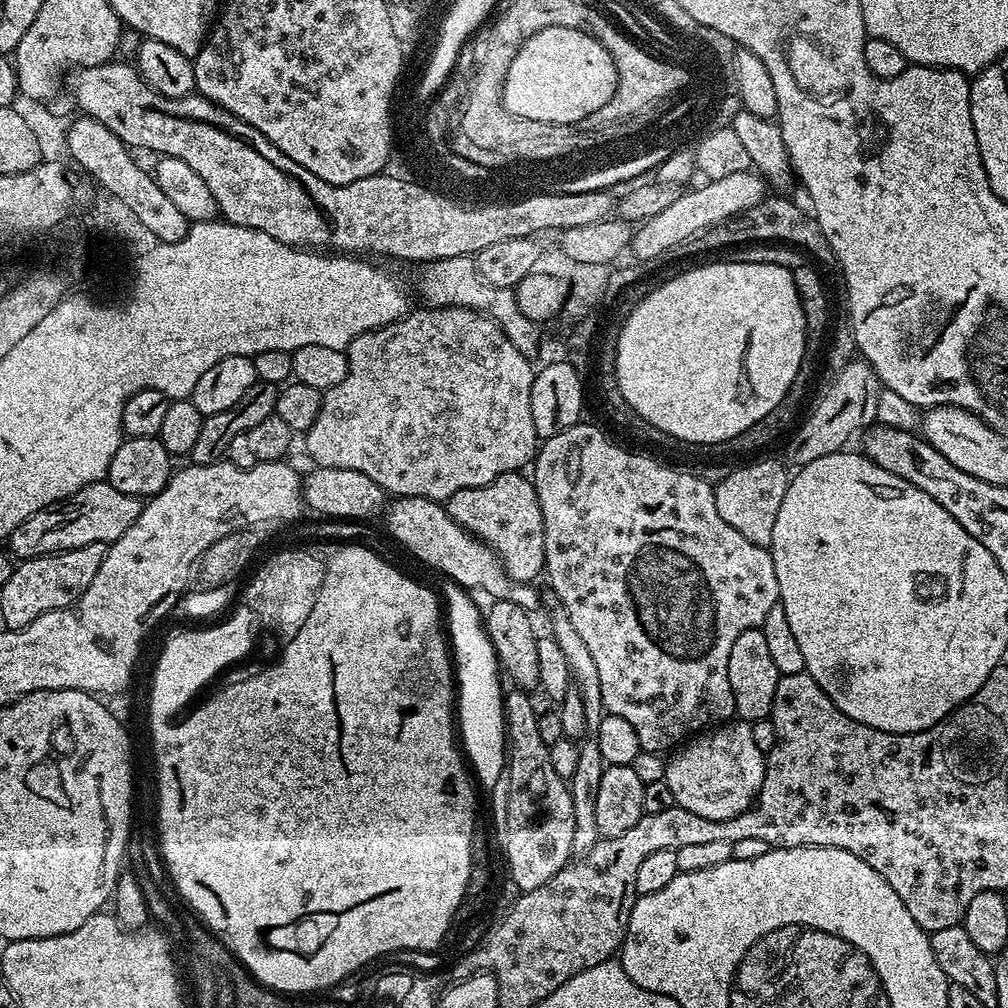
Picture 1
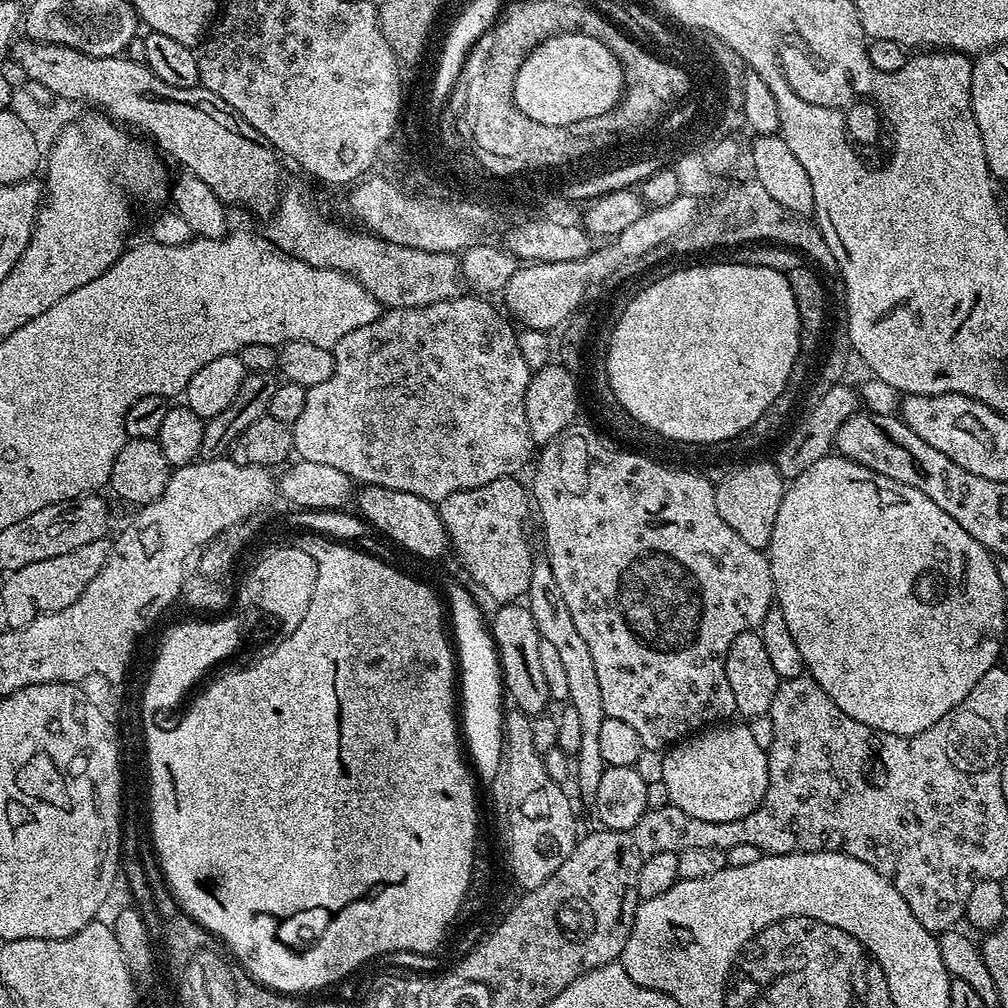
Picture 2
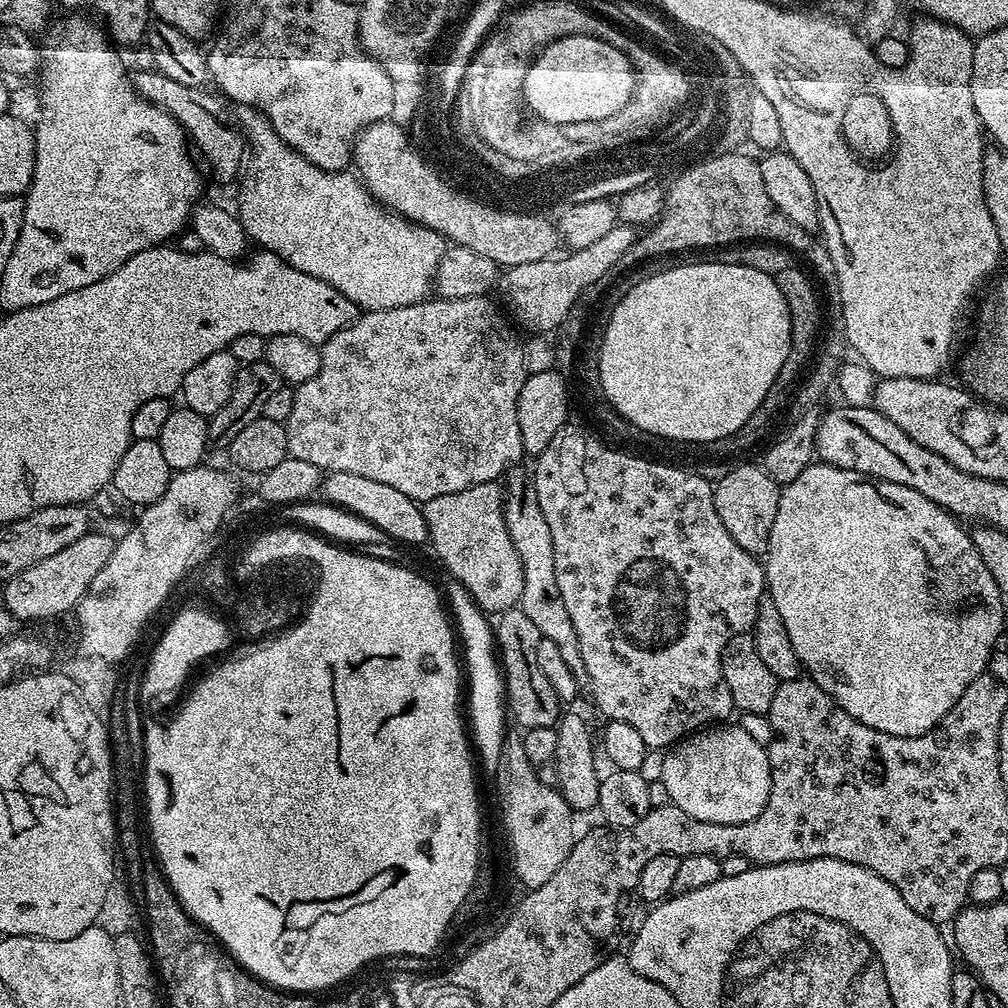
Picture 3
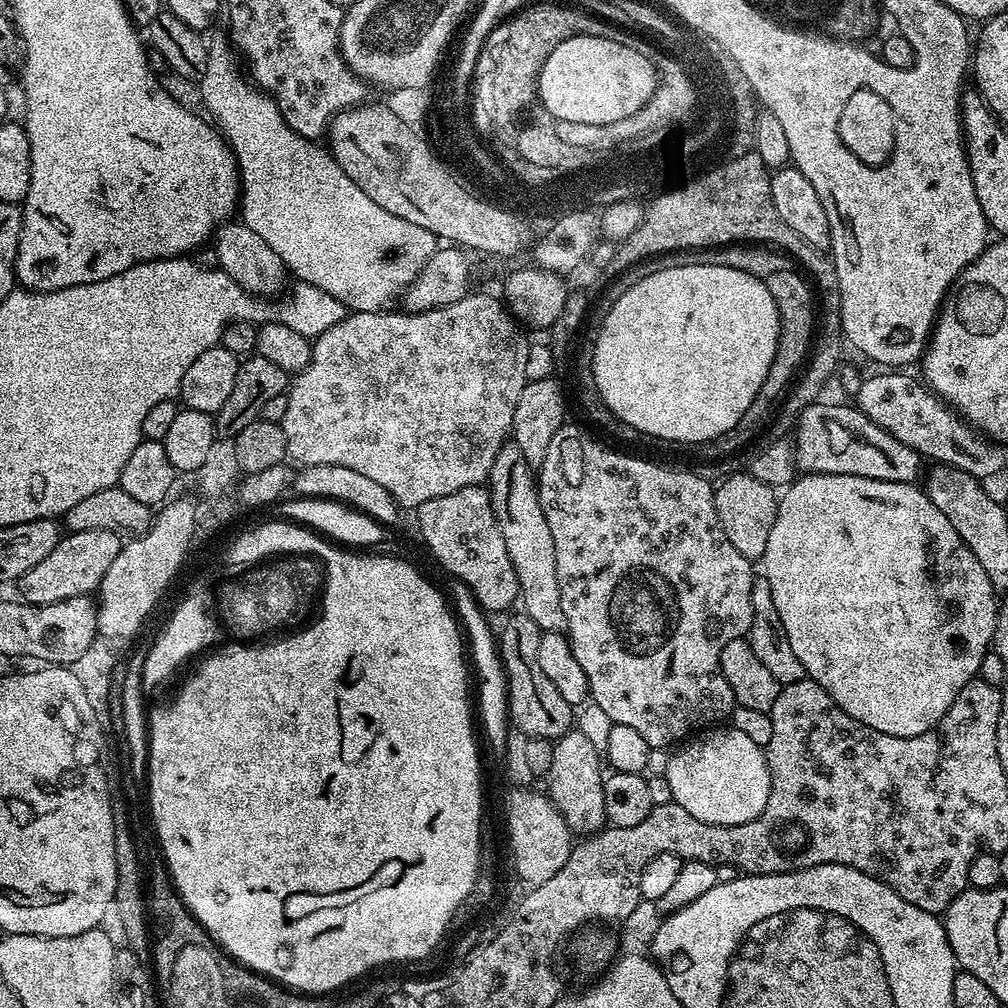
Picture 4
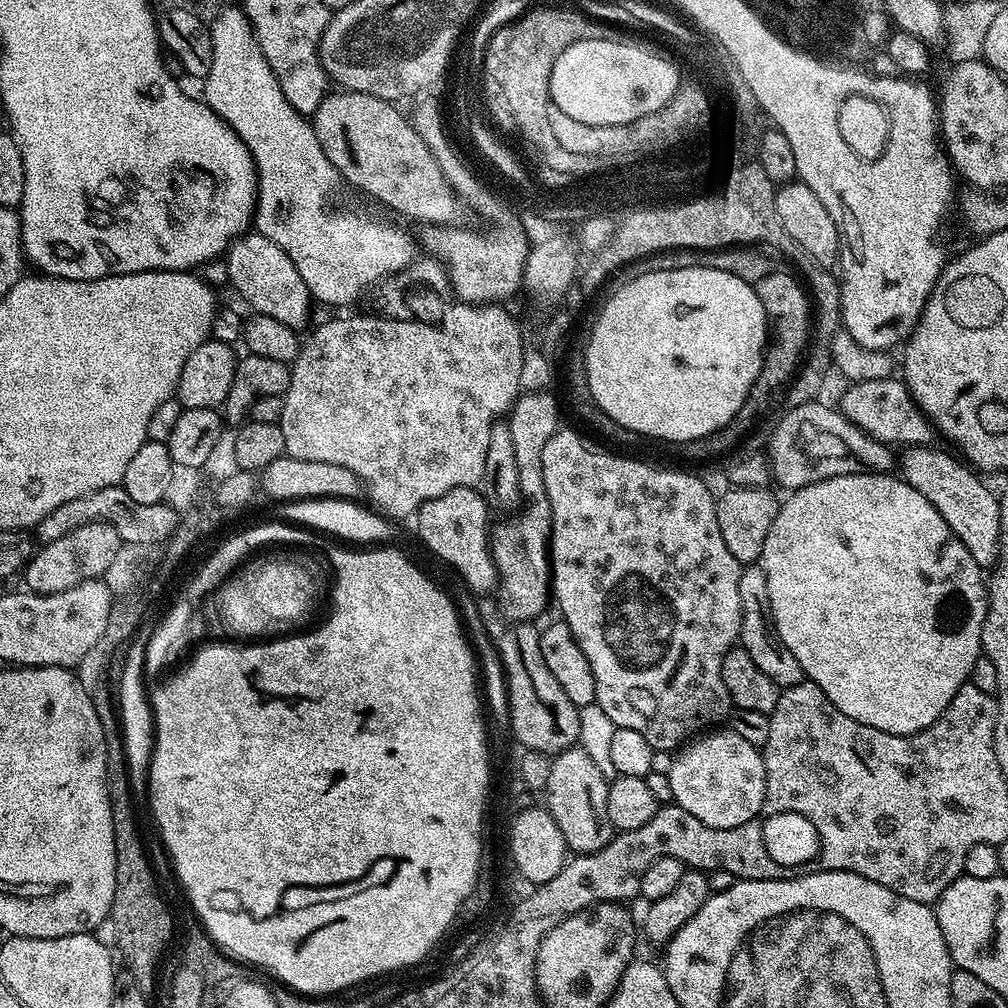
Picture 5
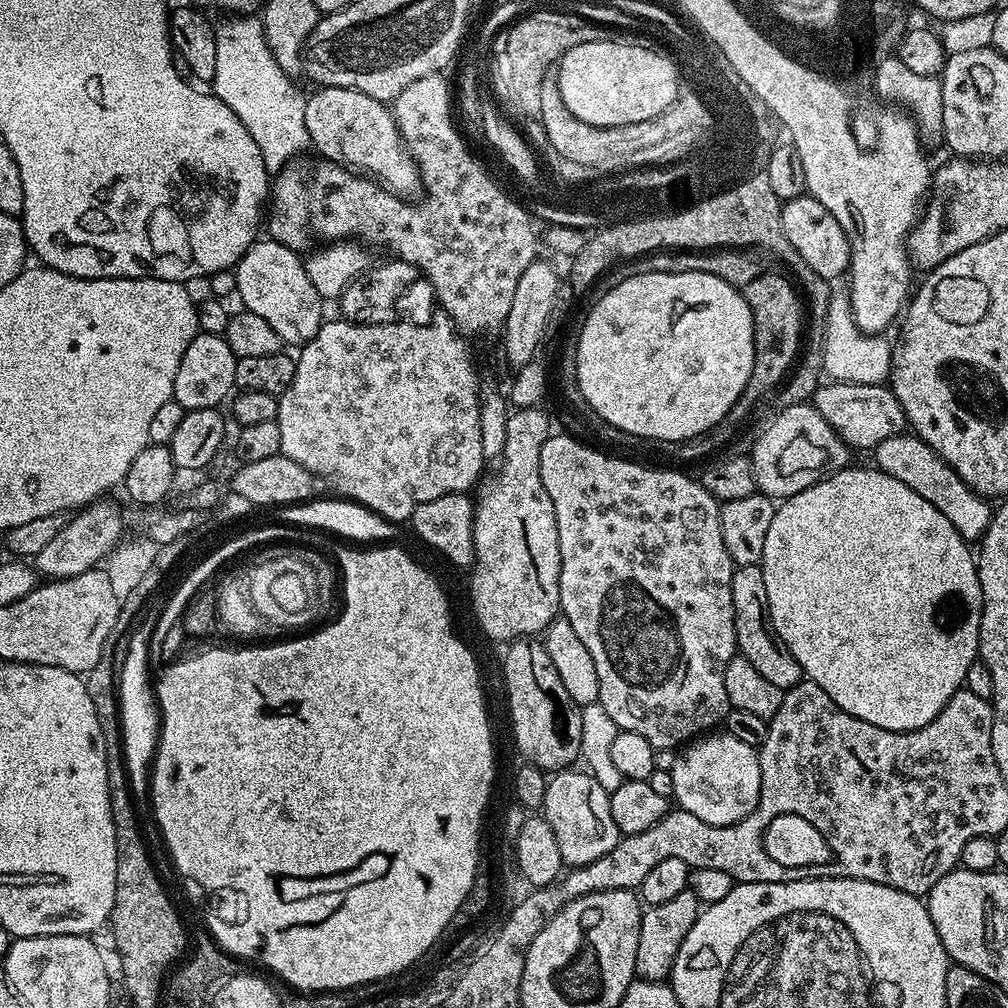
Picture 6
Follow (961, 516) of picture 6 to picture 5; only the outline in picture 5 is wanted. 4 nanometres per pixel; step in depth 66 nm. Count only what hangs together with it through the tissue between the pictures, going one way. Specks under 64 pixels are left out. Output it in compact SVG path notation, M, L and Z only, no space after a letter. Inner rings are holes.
M905 447L901 451L904 453L898 456L899 475L914 486L926 502L933 504L942 518L946 518L946 526L958 534L962 546L970 550L970 558L974 558L980 568L991 569L1000 557L1000 502L997 493L992 493L959 455L936 447Z

